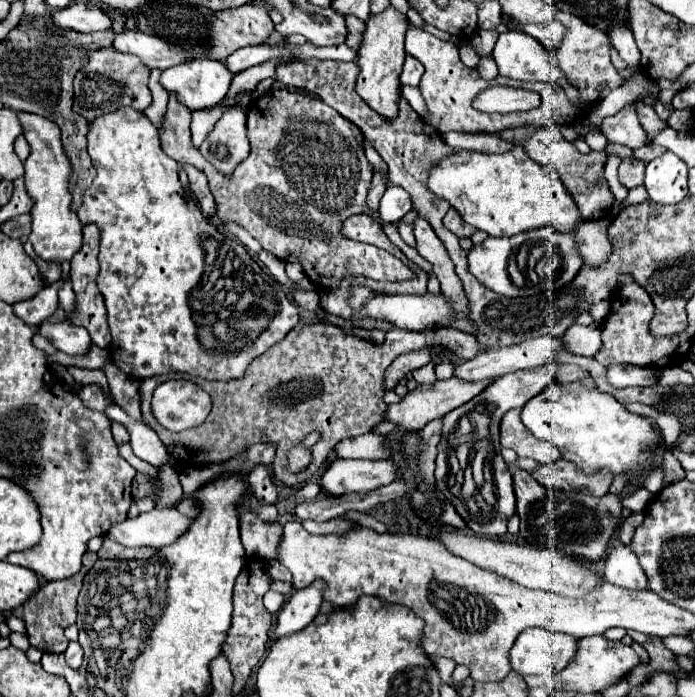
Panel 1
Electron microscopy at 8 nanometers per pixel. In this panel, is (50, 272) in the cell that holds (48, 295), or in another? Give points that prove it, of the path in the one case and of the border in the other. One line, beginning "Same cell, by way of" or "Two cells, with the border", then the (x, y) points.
Two cells, with the border (44, 285), (50, 285), (51, 283), (54, 283), (55, 281), (58, 281), (61, 278), (61, 264)

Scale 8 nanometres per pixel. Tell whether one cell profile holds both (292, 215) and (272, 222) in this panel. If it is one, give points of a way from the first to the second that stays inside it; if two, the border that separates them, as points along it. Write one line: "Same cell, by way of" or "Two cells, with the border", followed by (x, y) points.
Same cell, by way of (281, 216)

